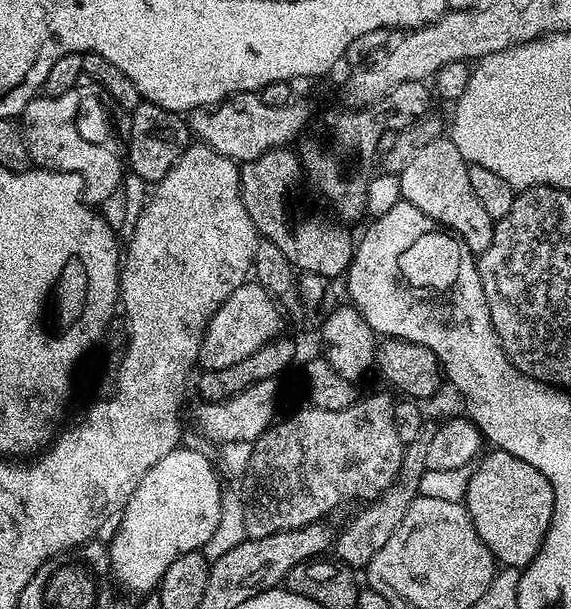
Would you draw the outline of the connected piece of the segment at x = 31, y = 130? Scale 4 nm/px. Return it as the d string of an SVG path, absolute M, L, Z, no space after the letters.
M78 90L60 95L40 94L25 105L21 116L21 126L29 157L36 168L45 171L68 171L77 173L83 179L83 194L86 202L100 205L114 190L119 188L125 176L125 167L107 147L86 139L79 132L75 118L79 115Z

